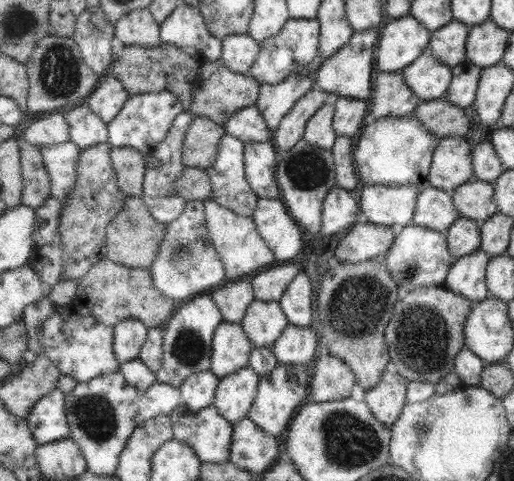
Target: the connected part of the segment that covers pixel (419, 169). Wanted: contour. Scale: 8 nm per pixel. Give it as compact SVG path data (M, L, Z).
M412 114L403 117L370 117L361 129L361 137L354 148L354 166L367 185L413 185L424 190L430 184L427 173L431 170L432 155L440 141Z

